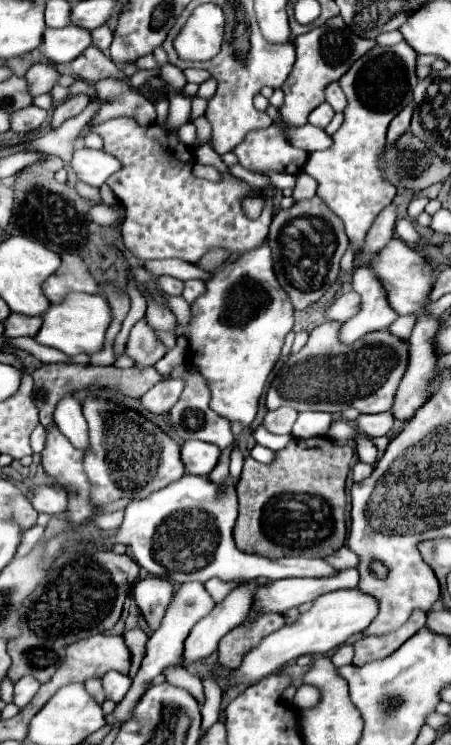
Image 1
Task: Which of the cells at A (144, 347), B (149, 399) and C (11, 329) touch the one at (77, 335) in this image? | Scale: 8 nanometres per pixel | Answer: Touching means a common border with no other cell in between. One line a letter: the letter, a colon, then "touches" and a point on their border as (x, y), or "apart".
A: apart
B: apart
C: touches (39, 328)

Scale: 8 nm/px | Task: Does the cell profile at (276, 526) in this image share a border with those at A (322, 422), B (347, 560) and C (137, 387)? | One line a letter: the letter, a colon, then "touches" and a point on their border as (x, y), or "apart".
A: touches (308, 437)
B: touches (334, 551)
C: apart

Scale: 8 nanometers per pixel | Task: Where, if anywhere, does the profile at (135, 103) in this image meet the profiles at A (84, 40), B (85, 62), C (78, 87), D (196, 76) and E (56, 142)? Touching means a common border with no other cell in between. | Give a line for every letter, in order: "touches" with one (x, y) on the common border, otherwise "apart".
A: apart
B: touches (113, 78)
C: touches (95, 91)
D: apart
E: touches (97, 110)

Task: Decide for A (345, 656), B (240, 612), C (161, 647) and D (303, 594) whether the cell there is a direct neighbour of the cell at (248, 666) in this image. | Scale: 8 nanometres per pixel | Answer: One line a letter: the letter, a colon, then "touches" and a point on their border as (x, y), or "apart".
A: touches (337, 648)
B: apart
C: apart
D: touches (331, 592)

